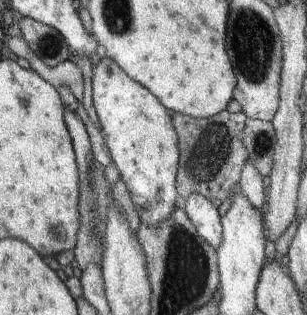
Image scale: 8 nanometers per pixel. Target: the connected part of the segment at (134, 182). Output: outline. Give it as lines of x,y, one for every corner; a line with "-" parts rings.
105,56
93,66
93,104
100,129
121,179
131,192
131,199
141,223
155,227
176,209
177,172
179,167
178,135
169,110
147,88
132,80
110,57

